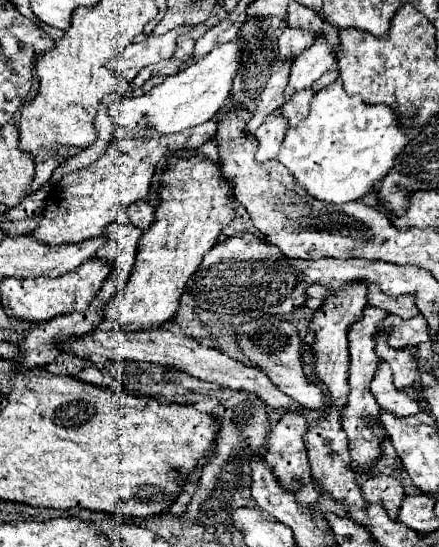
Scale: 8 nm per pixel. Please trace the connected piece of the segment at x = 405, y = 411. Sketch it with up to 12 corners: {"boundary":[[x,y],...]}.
{"boundary":[[379,362],[371,392],[383,410],[397,416],[421,412],[411,388],[391,382],[391,368]]}

